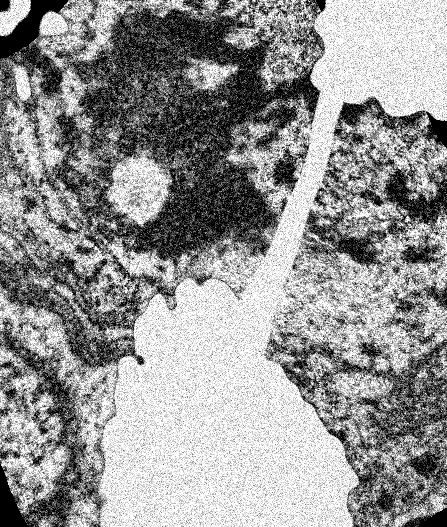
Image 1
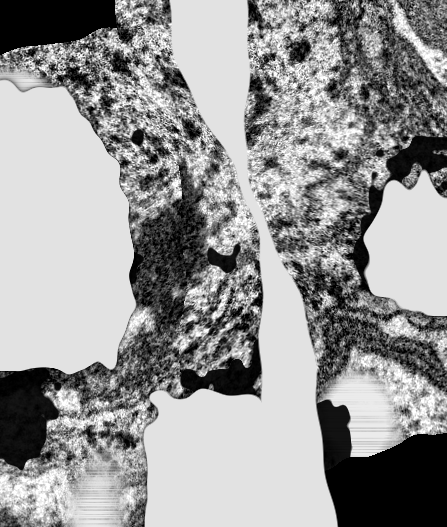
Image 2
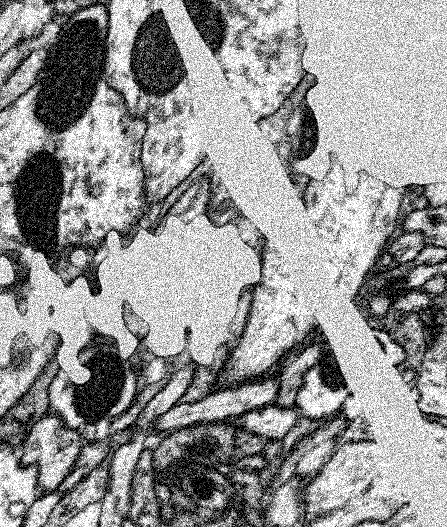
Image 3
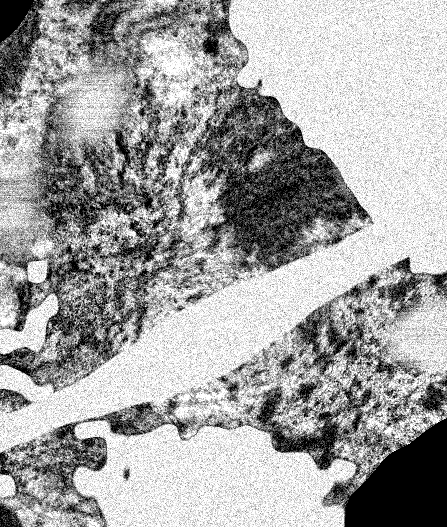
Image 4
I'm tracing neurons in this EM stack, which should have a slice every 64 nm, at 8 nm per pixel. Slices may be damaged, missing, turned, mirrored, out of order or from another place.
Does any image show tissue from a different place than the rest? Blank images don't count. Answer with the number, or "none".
3

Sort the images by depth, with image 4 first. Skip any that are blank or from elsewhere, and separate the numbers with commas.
4, 2, 1

